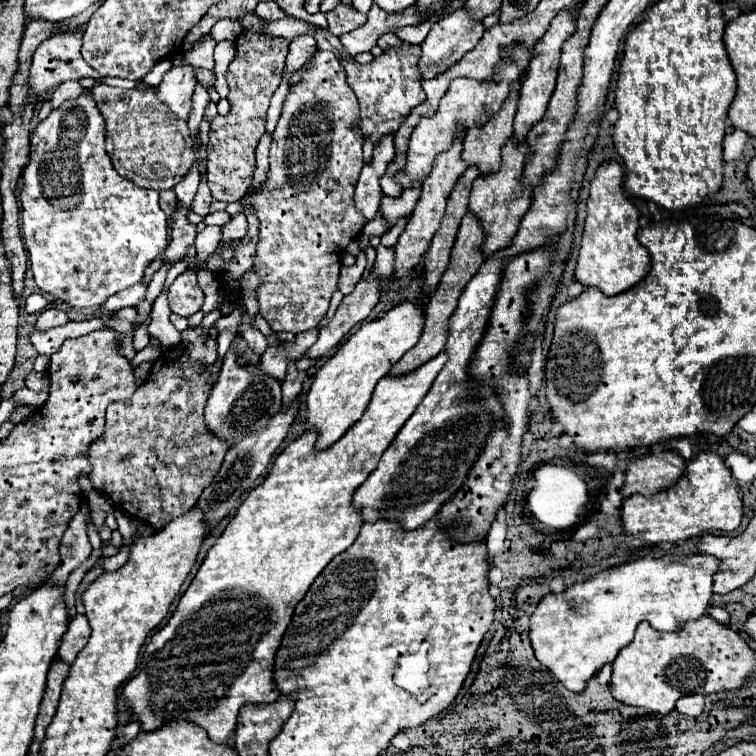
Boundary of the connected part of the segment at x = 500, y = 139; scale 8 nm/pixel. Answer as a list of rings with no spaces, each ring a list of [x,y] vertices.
[[[519,83],[511,87],[511,95],[499,113],[491,115],[483,127],[473,127],[465,135],[463,161],[467,165],[477,165],[483,175],[501,167],[501,147],[513,131],[511,119],[515,119],[515,99],[519,99]]]

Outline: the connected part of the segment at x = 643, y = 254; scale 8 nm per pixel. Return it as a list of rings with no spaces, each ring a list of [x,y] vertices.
[[[617,161],[601,163],[589,185],[587,219],[575,279],[585,287],[599,287],[605,295],[619,295],[635,287],[651,271],[651,255],[637,241],[637,229],[639,209],[623,191],[621,165]]]

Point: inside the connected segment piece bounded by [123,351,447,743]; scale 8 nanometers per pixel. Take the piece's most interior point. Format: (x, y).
(217, 652)

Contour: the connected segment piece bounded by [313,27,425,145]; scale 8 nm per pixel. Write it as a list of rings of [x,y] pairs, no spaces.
[[[318,27],[313,37],[319,49],[333,52],[343,63],[343,69],[347,73],[347,83],[359,101],[359,125],[357,125],[359,135],[363,139],[371,139],[373,145],[379,145],[385,135],[395,135],[395,131],[403,123],[403,117],[411,113],[411,107],[417,107],[419,103],[425,101],[421,87],[423,75],[419,75],[419,67],[417,67],[419,45],[403,42],[398,47],[385,50],[371,63],[359,65],[355,61],[341,57],[339,51],[325,39],[324,29]]]

